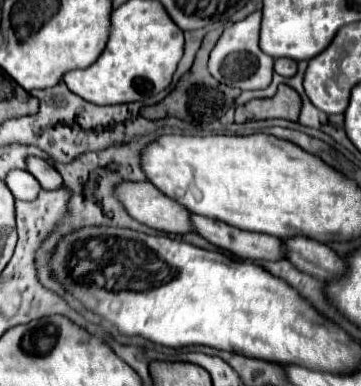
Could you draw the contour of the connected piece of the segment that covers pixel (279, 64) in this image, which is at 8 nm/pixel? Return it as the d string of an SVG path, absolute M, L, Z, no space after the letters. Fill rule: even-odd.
M277 58L275 60L275 72L281 76L295 76L297 62L291 58Z

